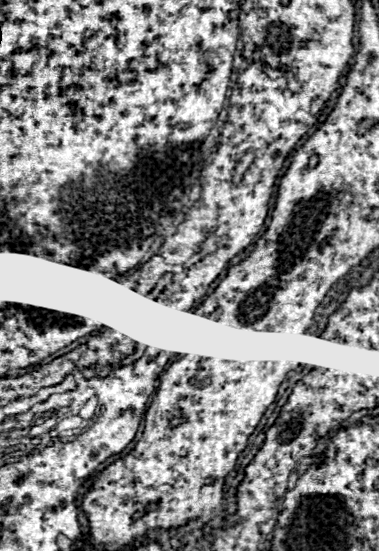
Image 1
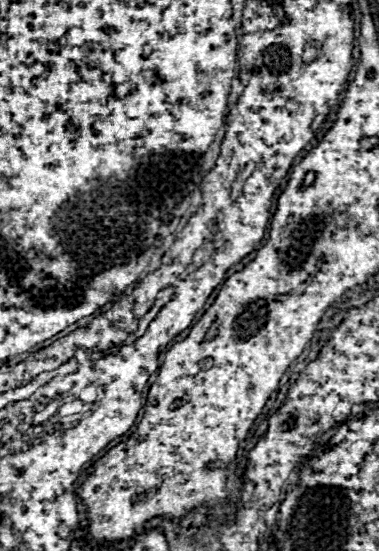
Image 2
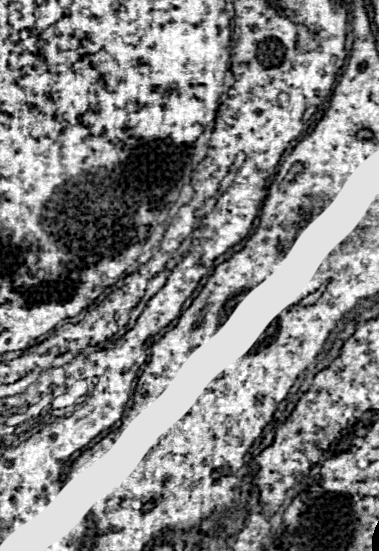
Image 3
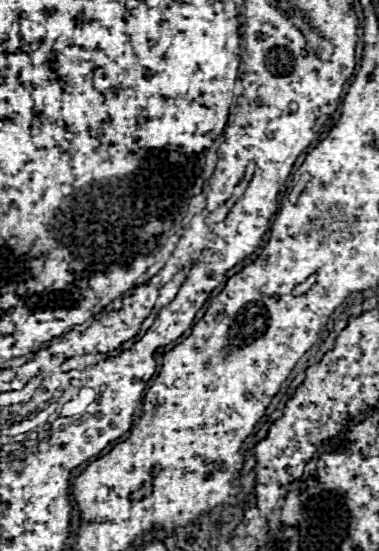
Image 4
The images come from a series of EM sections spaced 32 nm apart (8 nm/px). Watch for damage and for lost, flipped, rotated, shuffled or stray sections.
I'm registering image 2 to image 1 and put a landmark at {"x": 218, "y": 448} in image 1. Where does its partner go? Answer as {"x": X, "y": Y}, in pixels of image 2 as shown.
{"x": 220, "y": 432}

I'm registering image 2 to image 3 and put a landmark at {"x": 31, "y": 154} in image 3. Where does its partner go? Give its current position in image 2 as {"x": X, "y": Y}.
{"x": 41, "y": 163}

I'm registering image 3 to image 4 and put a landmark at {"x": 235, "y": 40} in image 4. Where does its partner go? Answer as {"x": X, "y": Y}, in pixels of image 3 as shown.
{"x": 227, "y": 32}

